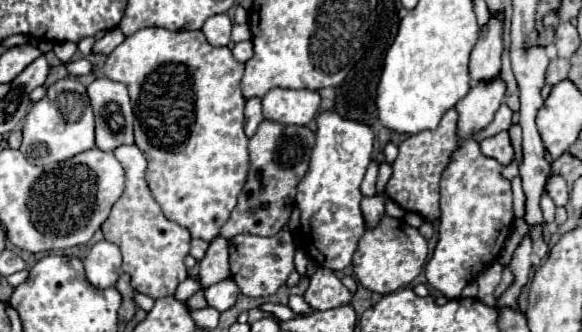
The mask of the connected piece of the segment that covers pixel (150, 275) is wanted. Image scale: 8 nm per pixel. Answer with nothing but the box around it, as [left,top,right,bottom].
[101,145,191,299]

